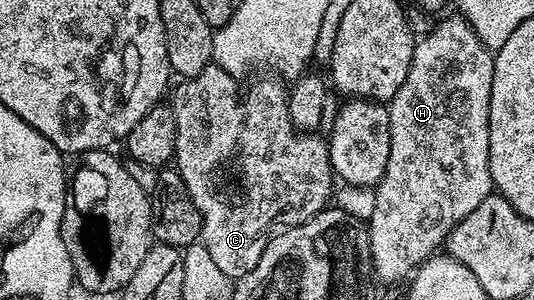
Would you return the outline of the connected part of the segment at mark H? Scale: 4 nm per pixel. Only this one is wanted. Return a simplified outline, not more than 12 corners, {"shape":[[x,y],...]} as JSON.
{"shape":[[463,17],[387,103],[366,229],[403,283],[494,187],[493,51]]}

